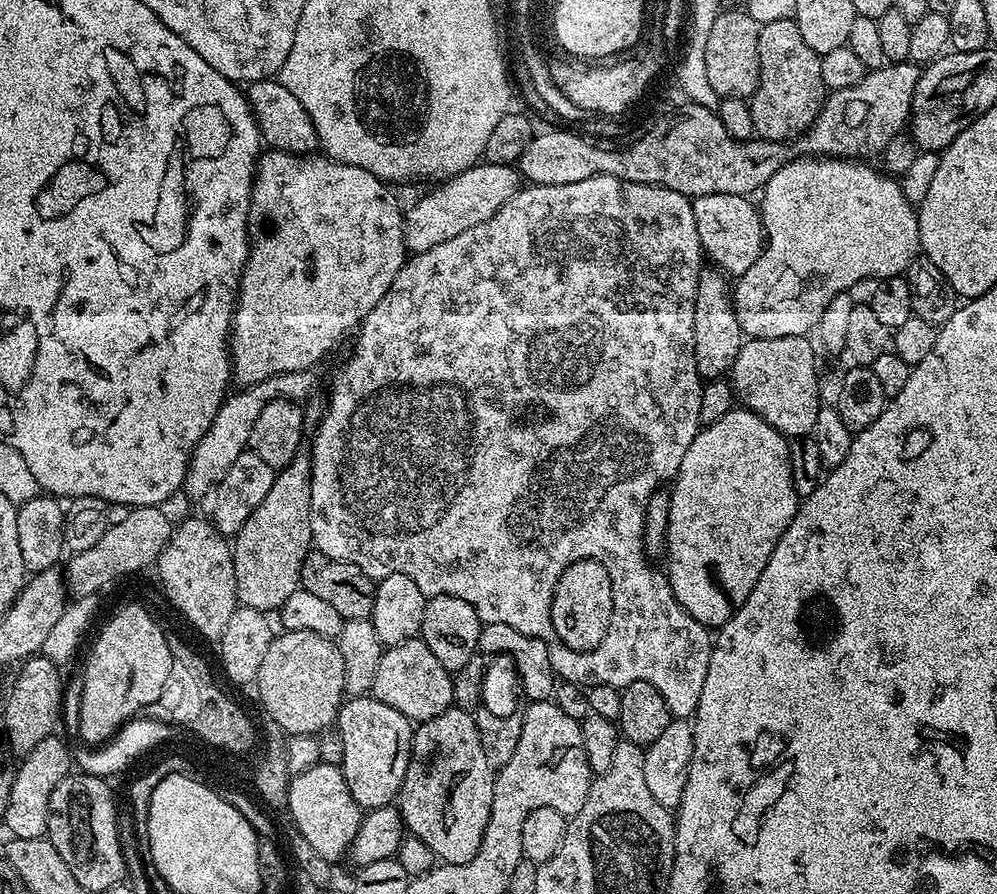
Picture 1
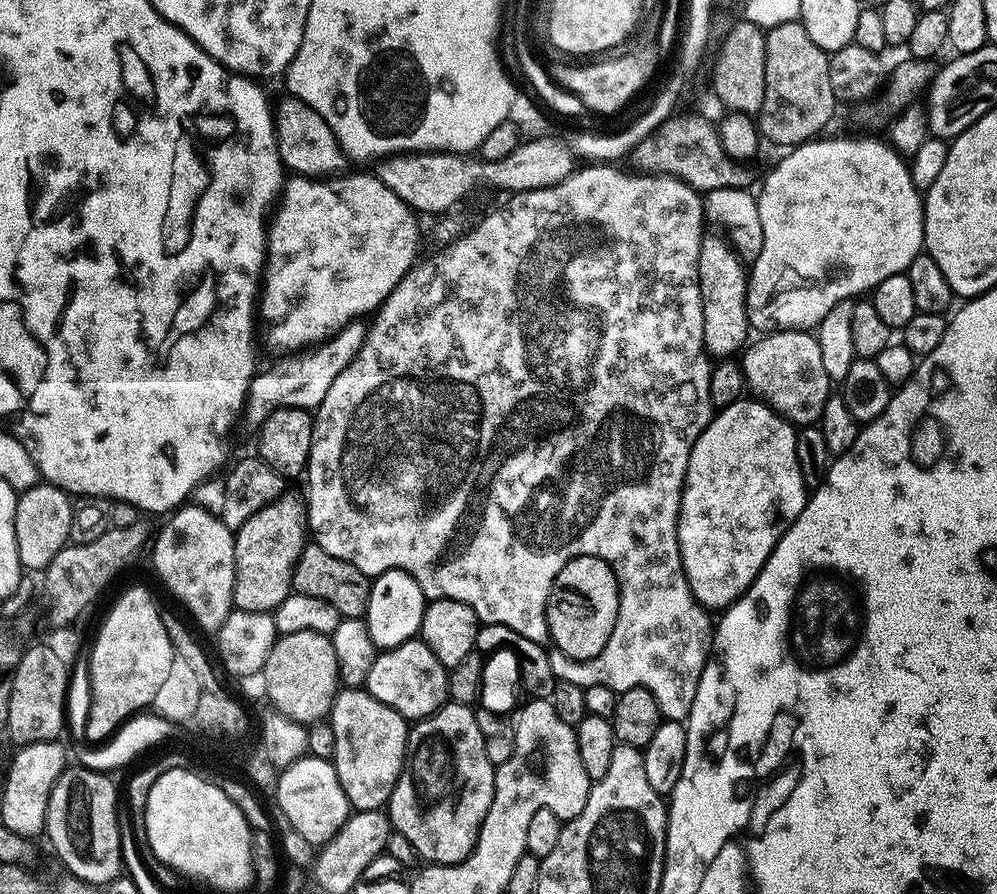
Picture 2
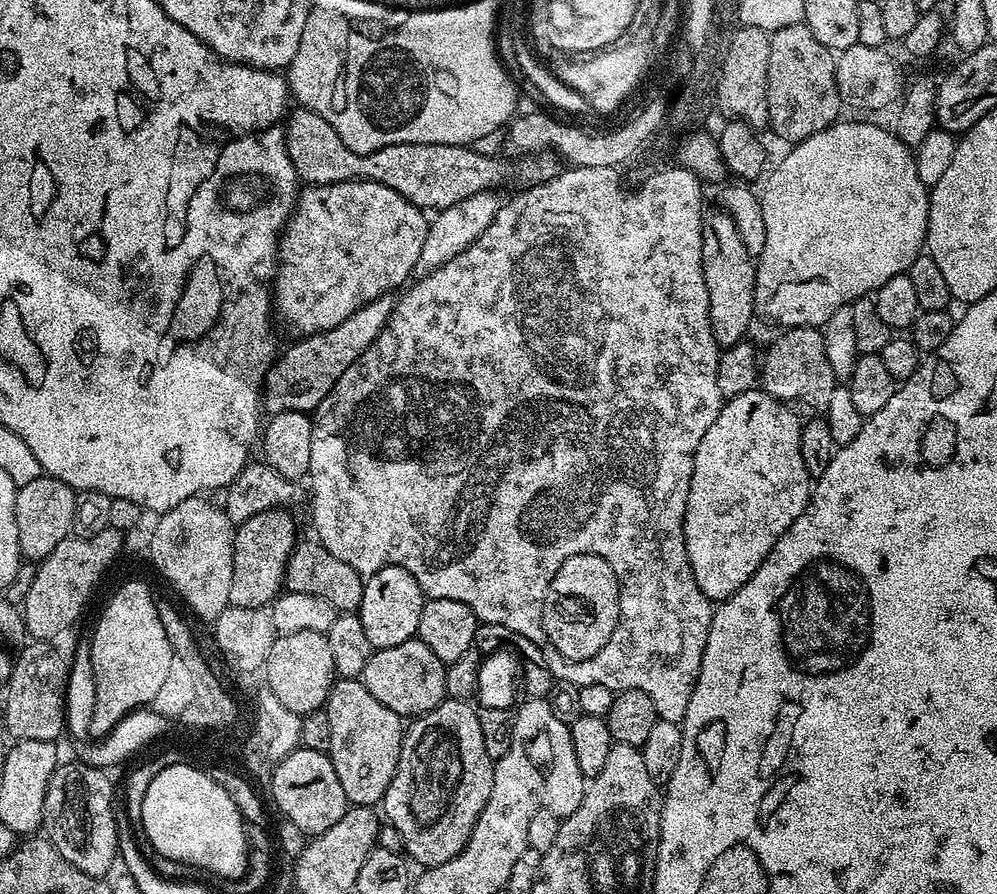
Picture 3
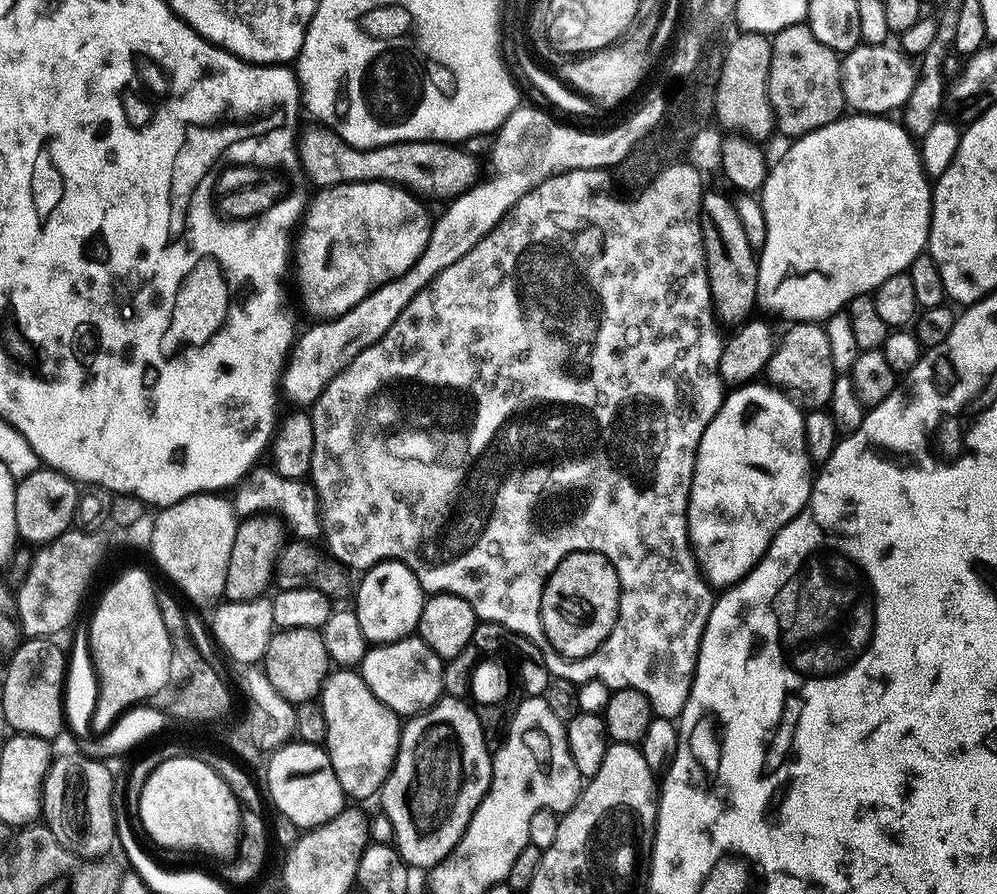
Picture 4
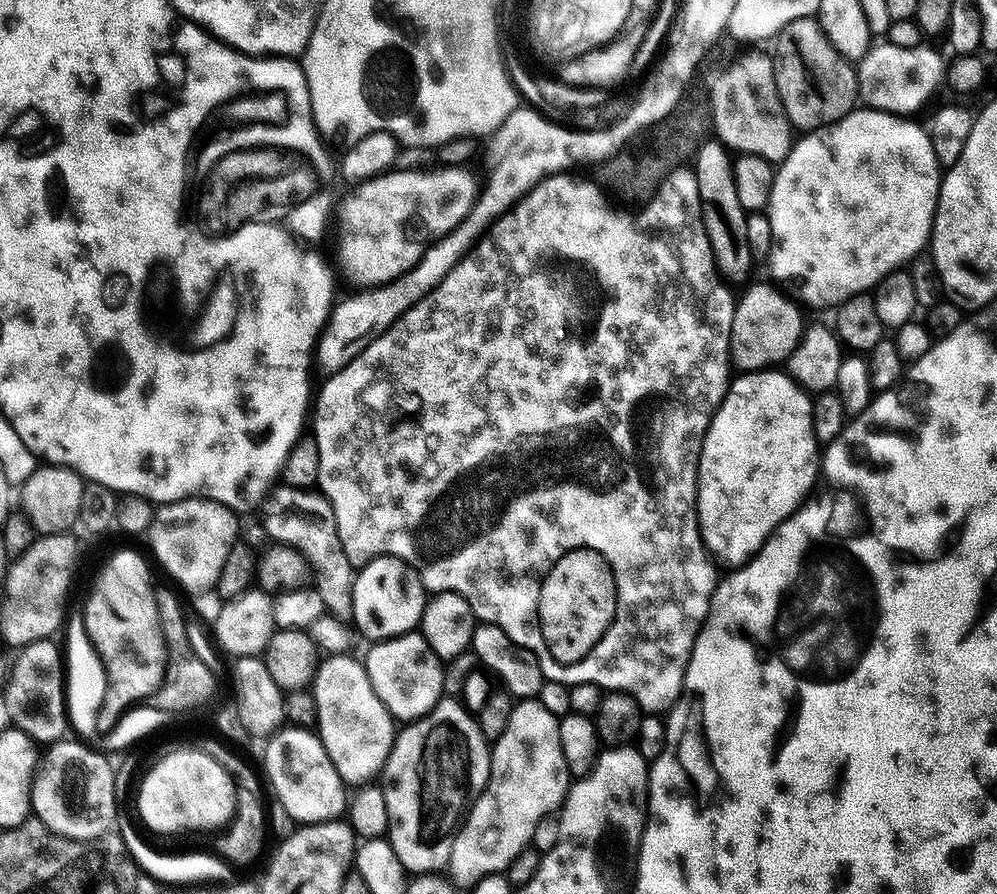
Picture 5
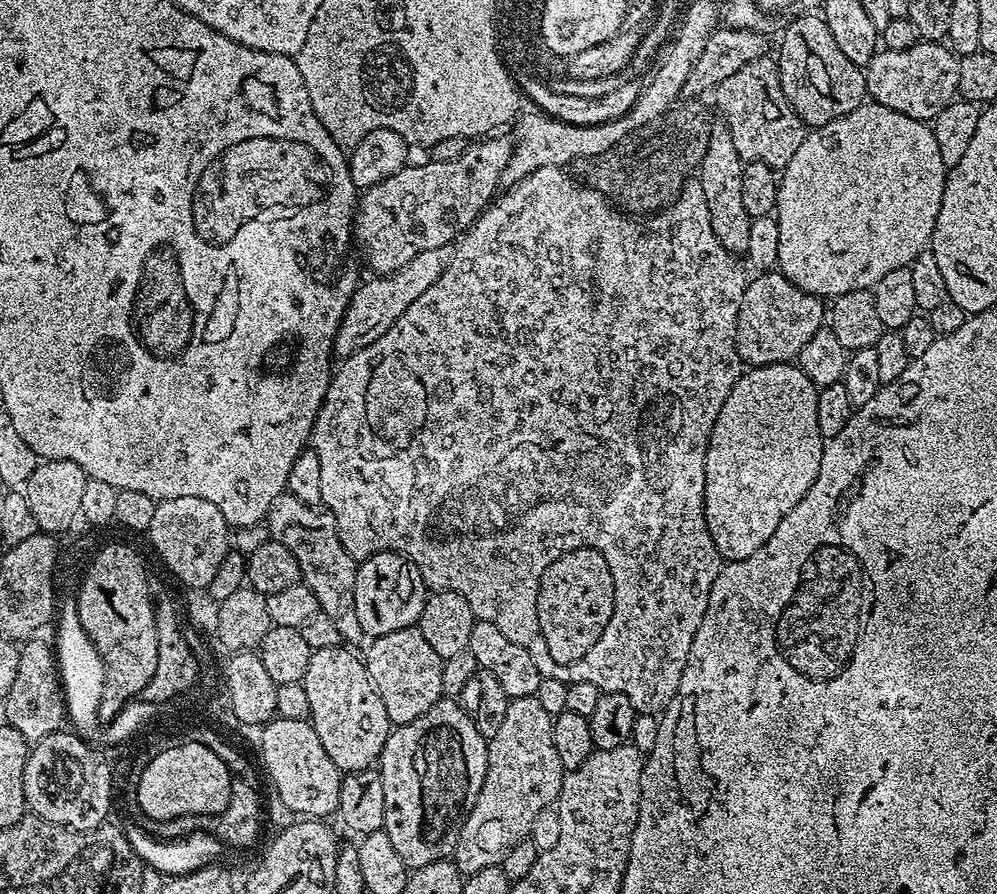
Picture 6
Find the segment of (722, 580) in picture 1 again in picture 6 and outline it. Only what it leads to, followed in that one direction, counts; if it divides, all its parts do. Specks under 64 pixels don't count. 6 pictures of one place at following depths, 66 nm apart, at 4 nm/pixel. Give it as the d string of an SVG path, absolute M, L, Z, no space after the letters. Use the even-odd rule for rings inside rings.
M792 362L786 364L767 364L761 368L749 367L741 375L736 385L730 390L730 394L726 398L726 402L722 406L718 418L714 422L714 430L710 434L710 442L706 450L704 517L706 518L706 526L710 530L710 538L714 538L714 546L719 550L721 557L725 561L745 560L746 558L750 558L750 554L754 554L754 550L762 550L762 546L766 546L770 534L774 534L774 530L778 530L778 522L782 522L782 518L786 518L786 514L790 514L790 510L794 510L794 506L798 506L798 502L802 502L802 498L810 490L814 478L818 478L818 470L822 462L825 443L824 437L820 435L820 431L818 430L817 386L814 382L810 382L810 378L806 378L806 374L799 366Z

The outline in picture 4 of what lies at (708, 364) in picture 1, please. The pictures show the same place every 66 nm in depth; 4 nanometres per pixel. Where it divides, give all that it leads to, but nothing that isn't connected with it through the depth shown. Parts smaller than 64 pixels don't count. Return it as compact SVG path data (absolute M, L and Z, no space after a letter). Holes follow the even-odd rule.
M705 191L700 200L700 225L702 226L702 242L706 258L706 272L710 282L710 292L717 315L731 326L739 326L753 315L752 307L757 307L756 291L758 290L758 256L746 242L746 230L742 227L742 218L738 216L736 201L724 192Z

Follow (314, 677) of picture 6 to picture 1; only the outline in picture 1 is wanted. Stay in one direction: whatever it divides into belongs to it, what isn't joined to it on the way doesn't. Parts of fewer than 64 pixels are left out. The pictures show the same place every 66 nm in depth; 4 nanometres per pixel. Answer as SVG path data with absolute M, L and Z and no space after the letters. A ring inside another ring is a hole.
M369 694L345 699L340 706L340 713L336 715L334 728L342 738L342 762L338 767L344 774L344 781L354 802L364 810L389 807L399 797L400 787L406 778L412 749L413 721L398 714L394 706L386 706L386 702L377 700L375 696Z

